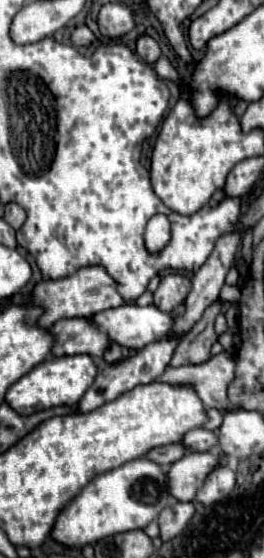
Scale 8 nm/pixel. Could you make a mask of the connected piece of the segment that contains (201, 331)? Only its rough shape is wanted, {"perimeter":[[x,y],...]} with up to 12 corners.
{"perimeter":[[221,300],[177,344],[171,366],[201,364],[211,358],[213,330]]}

